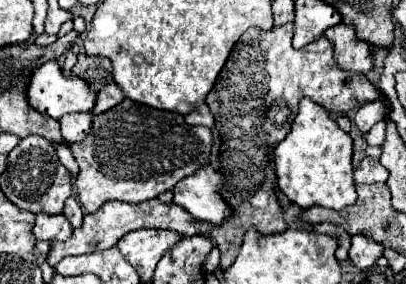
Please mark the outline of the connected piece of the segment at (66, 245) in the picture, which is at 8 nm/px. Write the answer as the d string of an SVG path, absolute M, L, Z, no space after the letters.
M158 198L146 200L144 204L124 204L124 202L108 202L104 204L96 214L86 214L80 228L72 232L72 236L66 242L52 242L48 252L48 264L56 266L64 256L76 256L76 254L90 254L98 250L106 250L118 244L118 240L140 228L160 228L160 230L172 230L188 236L192 232L192 216L186 214L184 208L178 204L162 204Z

